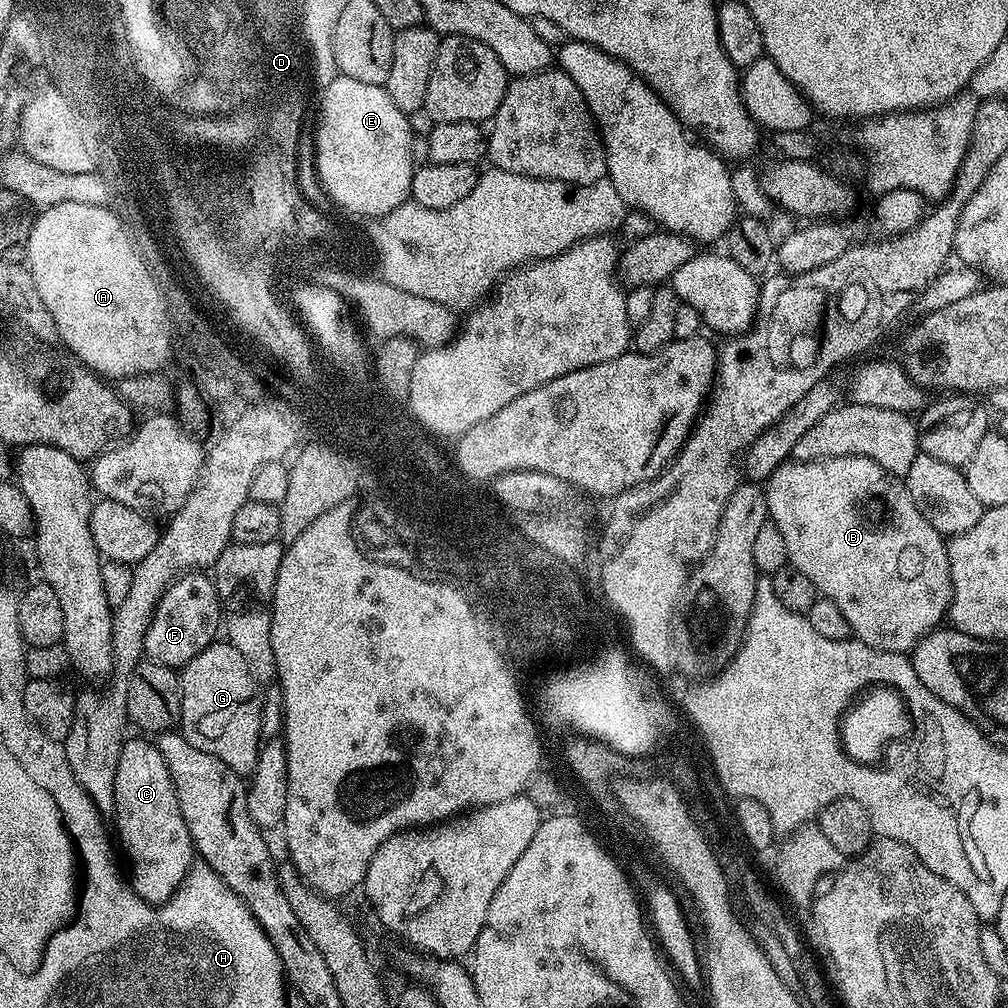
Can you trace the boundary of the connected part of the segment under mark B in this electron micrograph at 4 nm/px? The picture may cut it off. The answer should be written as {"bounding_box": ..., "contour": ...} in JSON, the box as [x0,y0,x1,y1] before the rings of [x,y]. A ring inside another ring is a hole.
{"bounding_box":[766,456,952,653],"contour":[[[835,456],[829,460],[798,460],[785,462],[774,470],[774,474],[766,481],[768,494],[768,519],[778,530],[782,530],[782,539],[786,541],[788,551],[788,564],[793,568],[802,570],[810,582],[814,582],[817,593],[823,599],[834,602],[838,610],[850,626],[852,636],[866,646],[883,652],[911,653],[912,647],[918,641],[945,623],[948,607],[952,601],[952,583],[950,582],[950,562],[948,561],[948,545],[945,537],[941,536],[922,514],[918,514],[918,506],[914,506],[914,498],[904,489],[903,479],[894,477],[886,472],[878,462],[861,456]]]}

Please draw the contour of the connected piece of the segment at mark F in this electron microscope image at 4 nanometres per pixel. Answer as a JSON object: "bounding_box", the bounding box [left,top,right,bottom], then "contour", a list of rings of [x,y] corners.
{"bounding_box":[144,570,222,670],"contour":[[[193,570],[184,576],[177,576],[176,581],[162,594],[162,598],[154,610],[144,639],[144,656],[156,664],[180,670],[198,654],[202,654],[202,650],[206,650],[217,639],[216,631],[219,628],[221,631],[222,628],[219,591],[221,592],[221,589],[218,587],[217,581],[207,571]]]}

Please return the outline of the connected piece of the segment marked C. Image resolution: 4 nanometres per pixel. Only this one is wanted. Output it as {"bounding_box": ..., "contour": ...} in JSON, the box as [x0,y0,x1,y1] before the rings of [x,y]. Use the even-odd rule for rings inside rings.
{"bounding_box":[114,739,194,906],"contour":[[[125,739],[118,754],[118,774],[114,774],[116,803],[114,823],[116,823],[116,832],[120,835],[120,844],[128,855],[128,868],[132,871],[131,891],[147,904],[159,906],[171,900],[172,895],[180,889],[181,882],[188,877],[188,871],[194,866],[194,849],[188,827],[182,818],[182,810],[178,806],[174,782],[170,778],[166,758],[162,758],[162,754],[151,739],[140,739],[144,740]]]}

